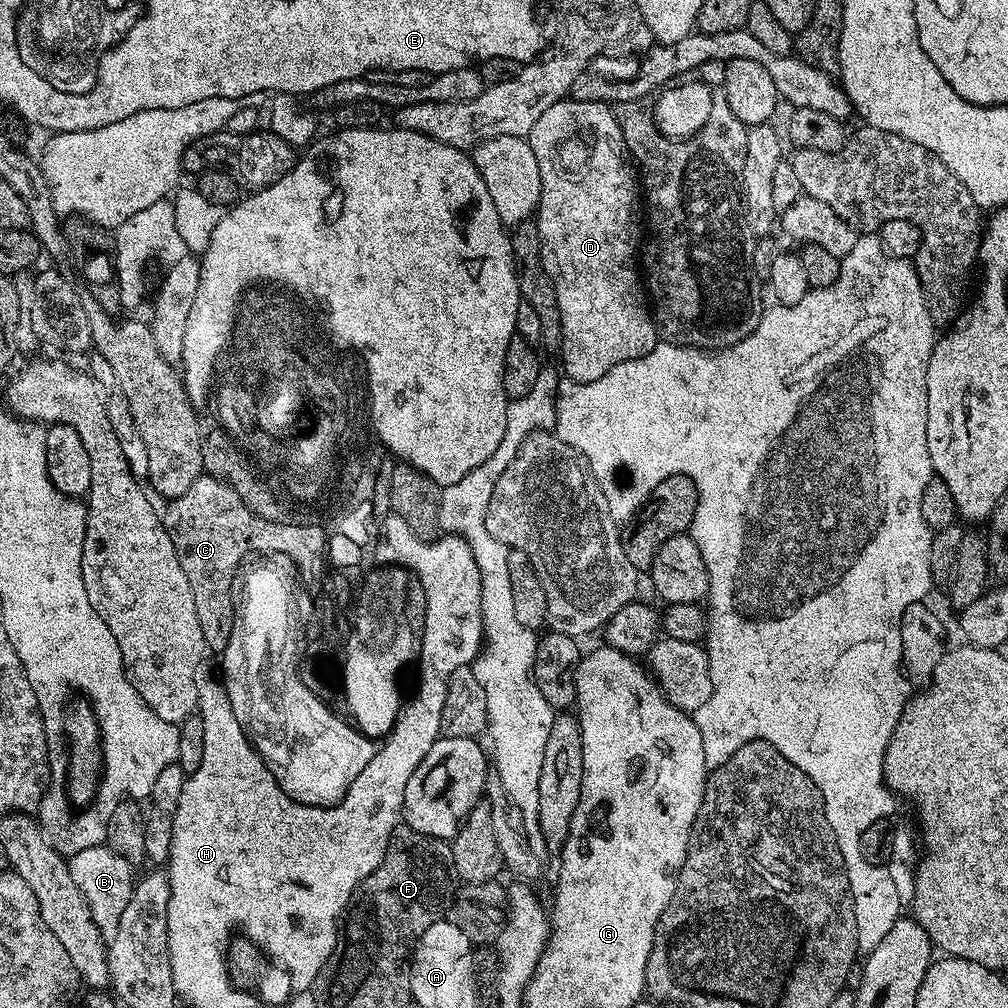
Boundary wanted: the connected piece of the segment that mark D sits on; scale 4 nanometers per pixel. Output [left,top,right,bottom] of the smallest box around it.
[526,98,658,384]

